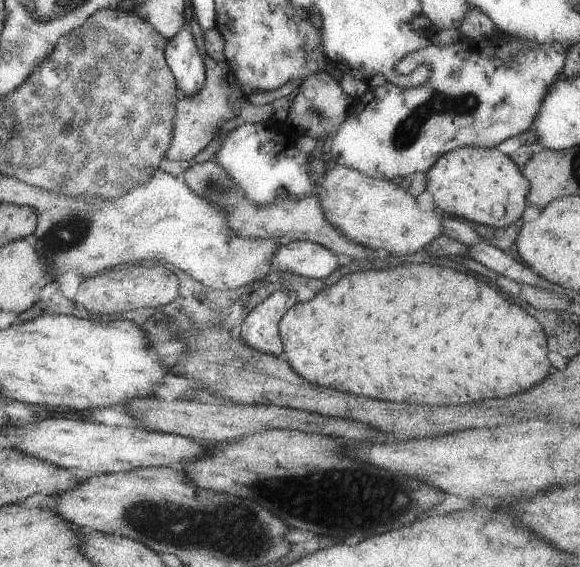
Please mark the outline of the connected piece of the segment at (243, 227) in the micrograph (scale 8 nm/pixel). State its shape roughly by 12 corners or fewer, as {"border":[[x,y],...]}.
{"border":[[215,162],[180,178],[238,238],[307,240],[353,260],[375,251],[324,218],[318,197],[256,204]]}

